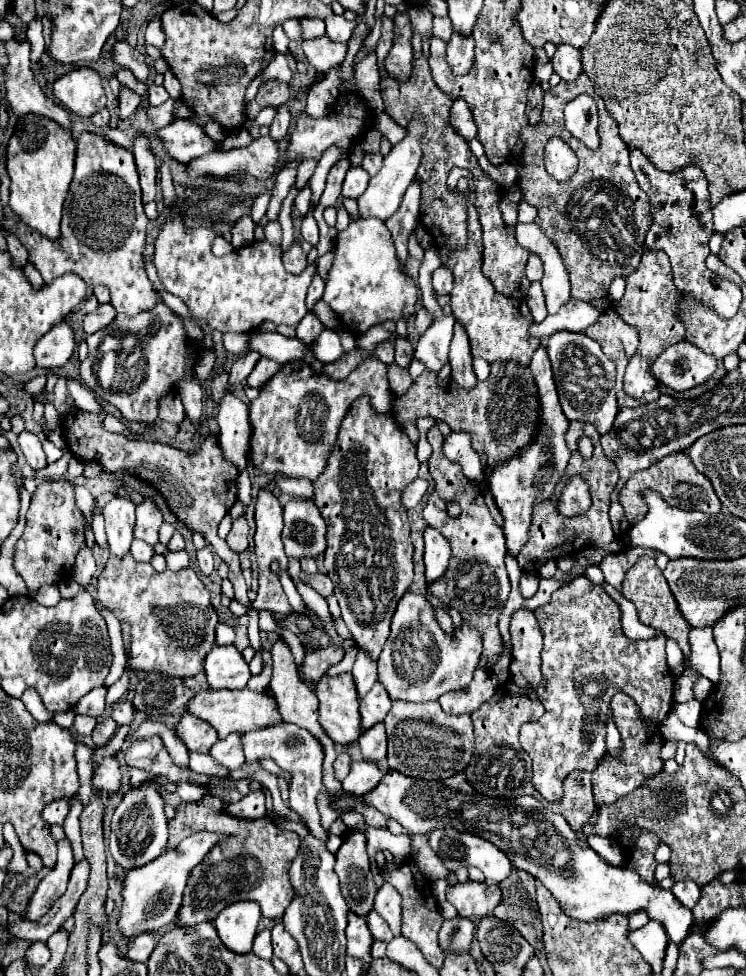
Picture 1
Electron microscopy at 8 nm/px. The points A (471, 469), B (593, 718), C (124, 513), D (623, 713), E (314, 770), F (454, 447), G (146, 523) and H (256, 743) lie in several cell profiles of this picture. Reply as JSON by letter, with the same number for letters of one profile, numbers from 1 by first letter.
{"A":1,"B":2,"C":3,"D":4,"E":5,"F":1,"G":6,"H":5}

